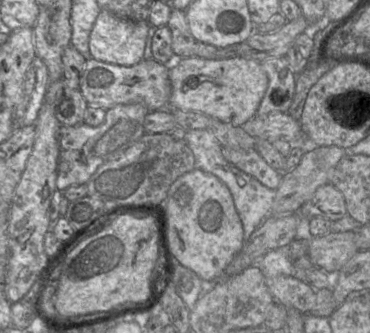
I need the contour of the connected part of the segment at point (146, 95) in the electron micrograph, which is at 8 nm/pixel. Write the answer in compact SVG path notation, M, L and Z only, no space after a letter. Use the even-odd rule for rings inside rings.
M90 58L86 61L80 91L89 105L110 109L118 104L142 104L149 111L169 107L171 82L169 65L155 59L143 59L132 66L112 64Z

